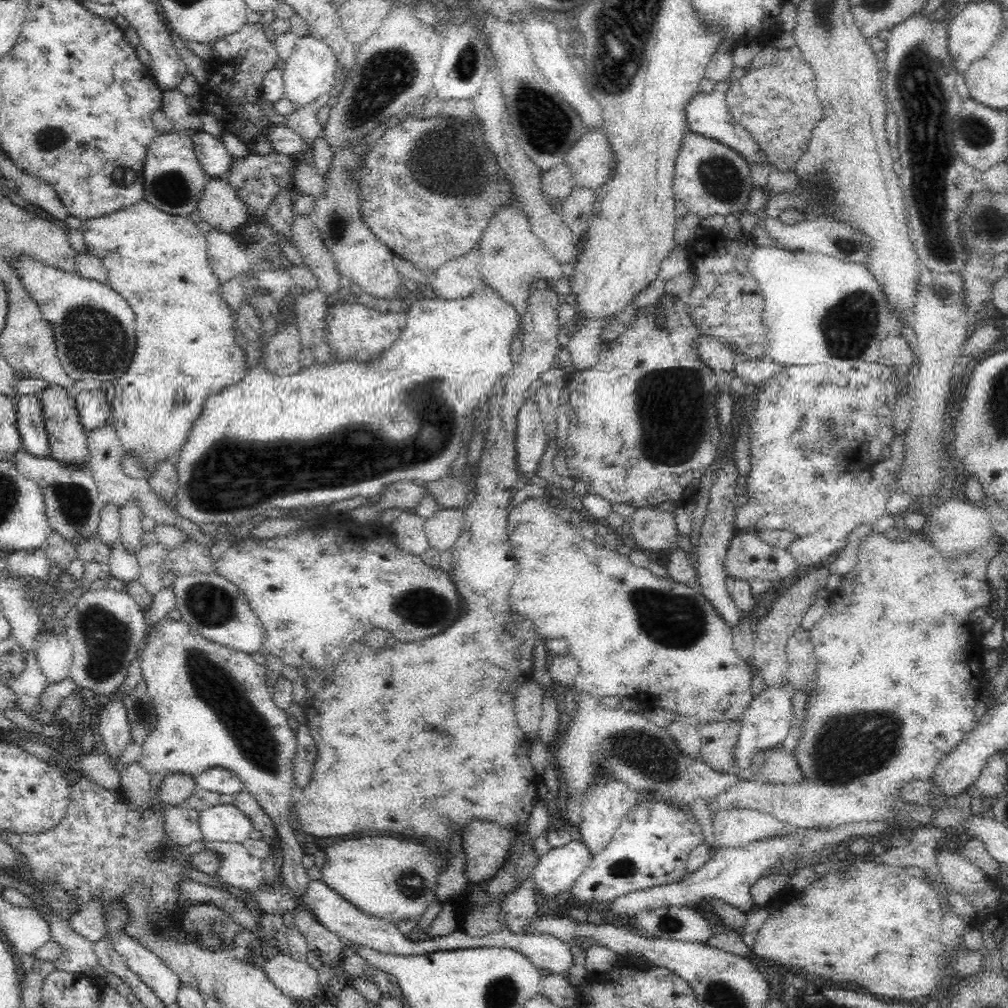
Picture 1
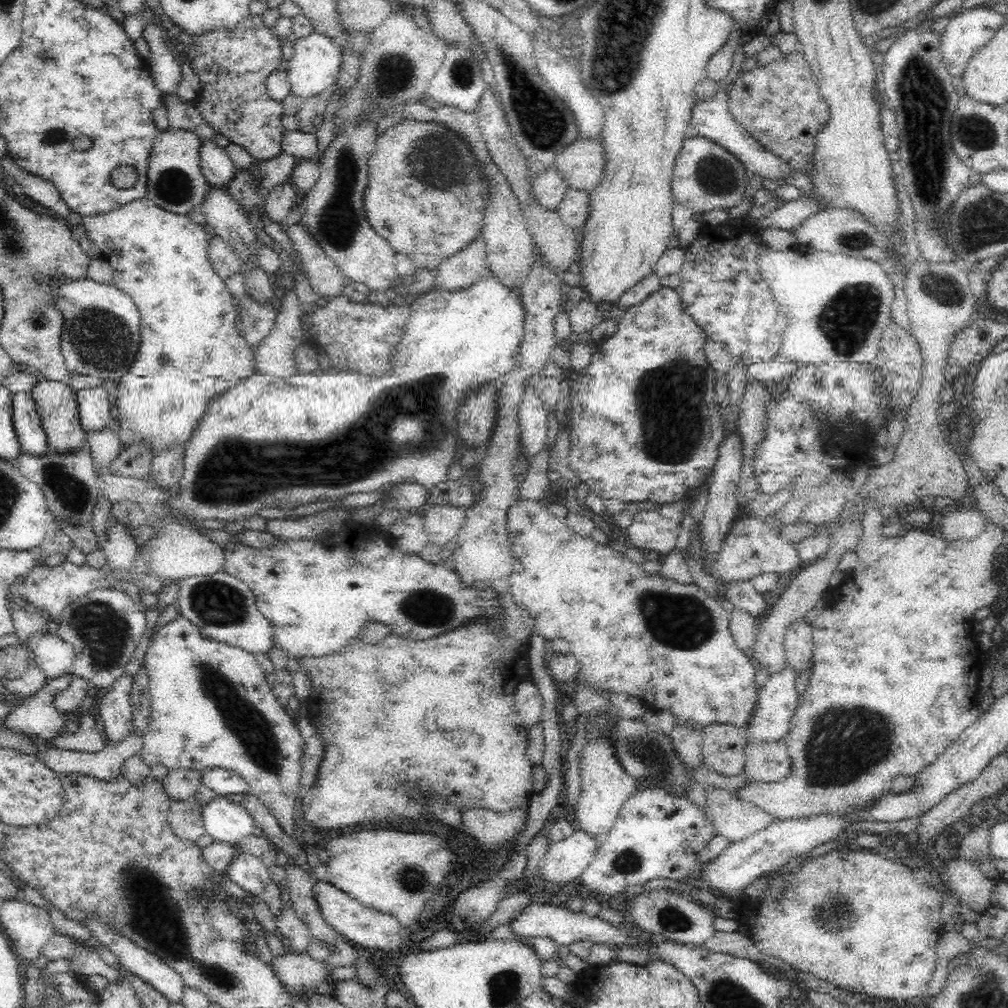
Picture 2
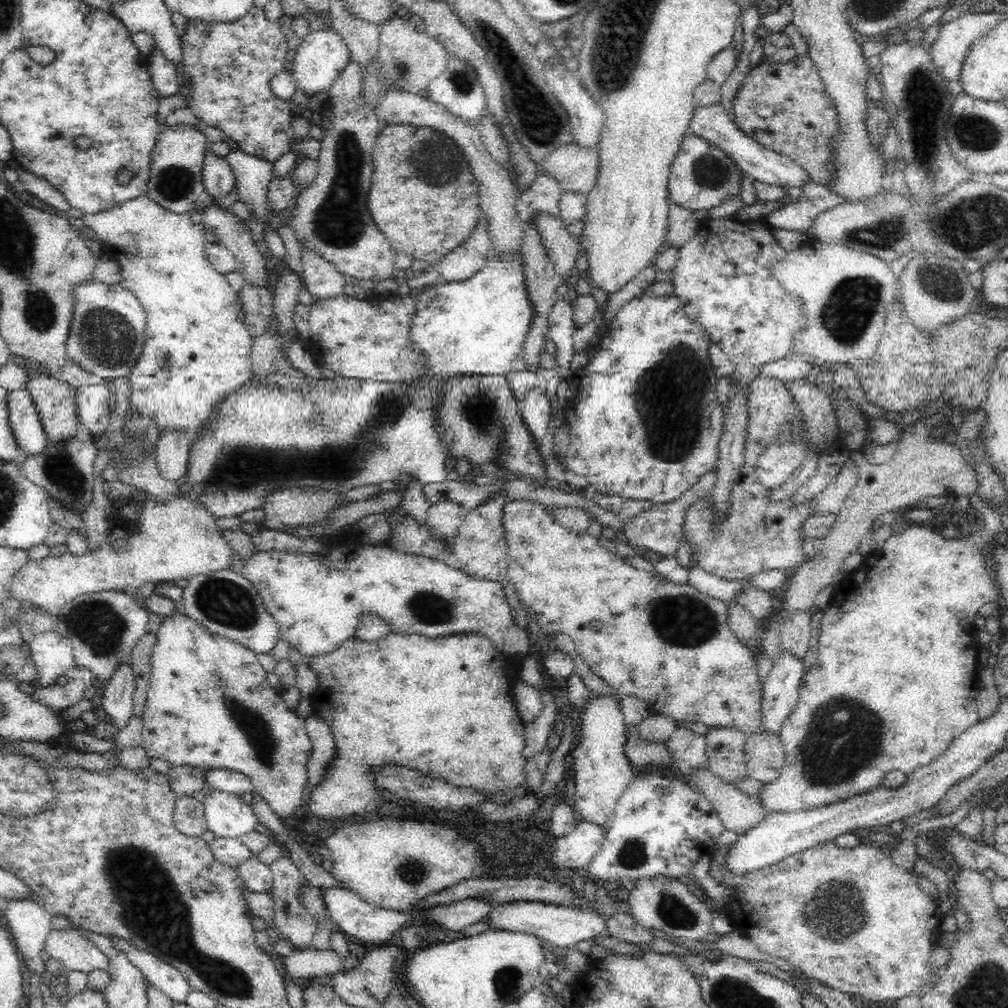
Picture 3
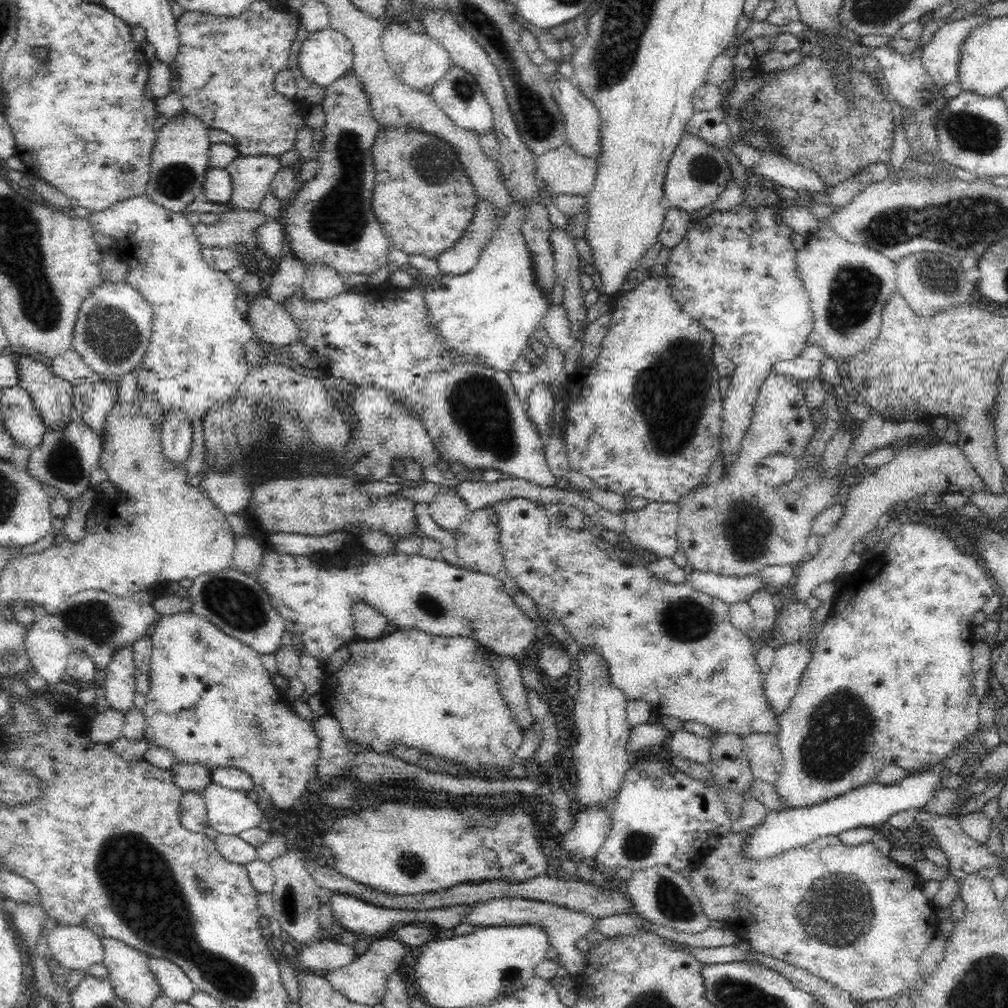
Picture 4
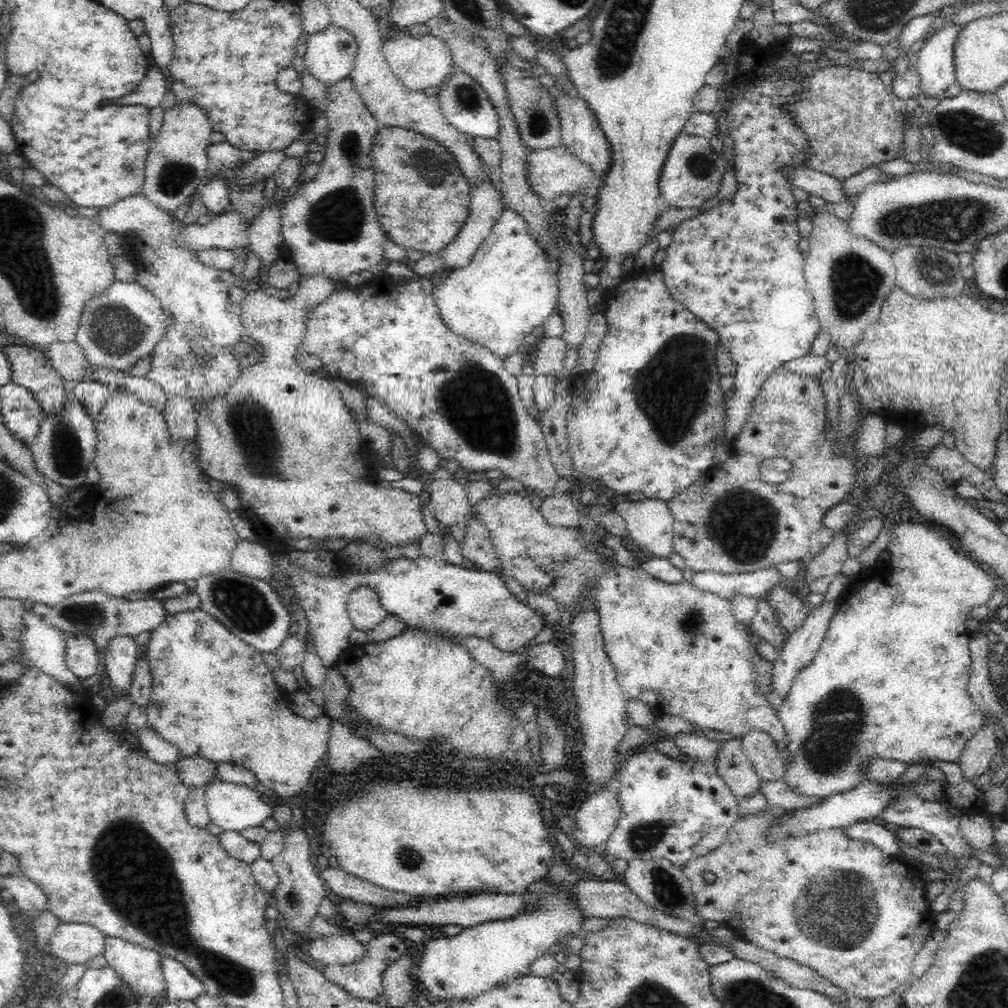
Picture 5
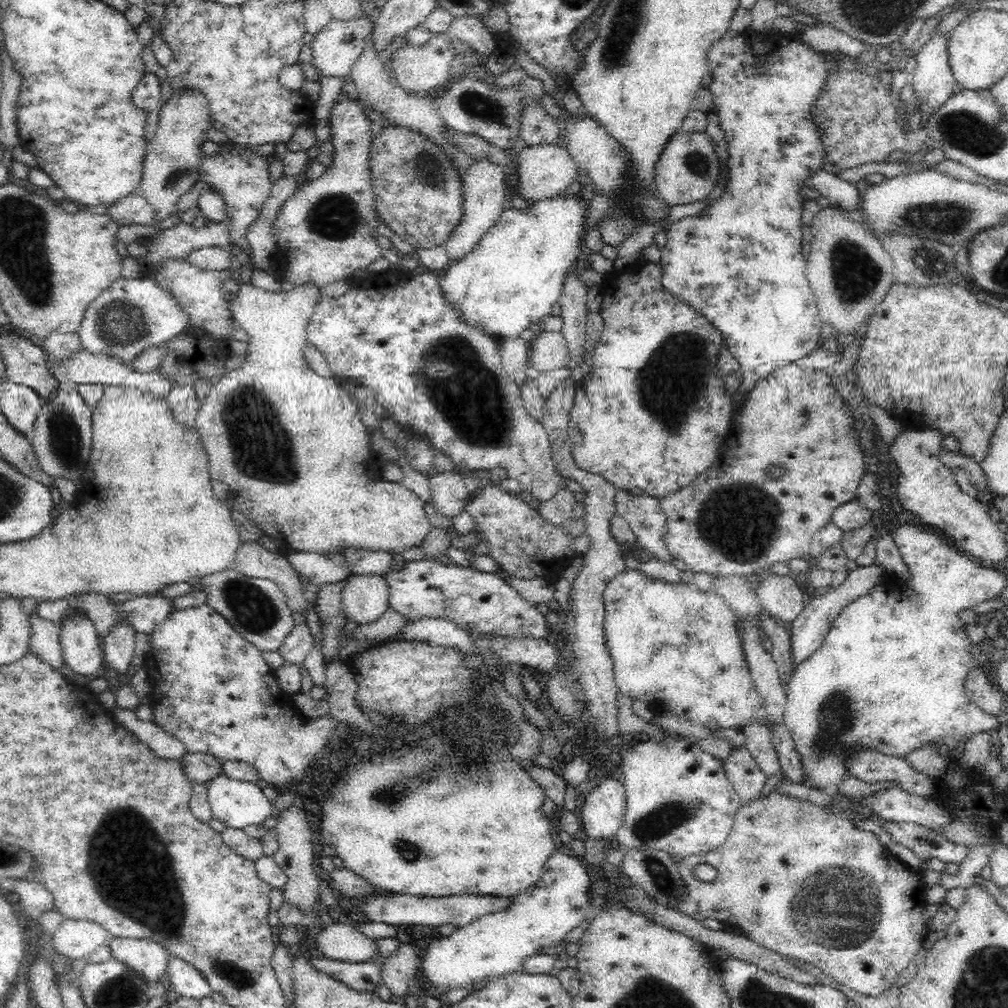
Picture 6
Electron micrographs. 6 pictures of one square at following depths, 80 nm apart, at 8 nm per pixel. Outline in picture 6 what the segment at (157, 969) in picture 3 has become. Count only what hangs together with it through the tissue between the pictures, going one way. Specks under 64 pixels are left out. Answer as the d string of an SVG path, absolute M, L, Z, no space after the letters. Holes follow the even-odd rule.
M171 956L168 959L165 974L169 977L168 988L172 988L178 997L200 1000L211 996L210 985L202 973L178 957Z

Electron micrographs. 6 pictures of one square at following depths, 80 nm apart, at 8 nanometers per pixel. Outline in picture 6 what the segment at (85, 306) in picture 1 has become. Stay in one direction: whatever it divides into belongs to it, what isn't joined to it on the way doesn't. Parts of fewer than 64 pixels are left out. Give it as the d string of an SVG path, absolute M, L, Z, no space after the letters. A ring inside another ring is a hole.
M141 276L136 279L117 279L108 290L97 296L86 307L84 316L77 330L82 349L93 356L108 356L120 361L124 365L130 365L142 352L162 346L168 338L182 332L186 328L188 315L178 307L174 297L168 291L161 290L160 286L149 276Z

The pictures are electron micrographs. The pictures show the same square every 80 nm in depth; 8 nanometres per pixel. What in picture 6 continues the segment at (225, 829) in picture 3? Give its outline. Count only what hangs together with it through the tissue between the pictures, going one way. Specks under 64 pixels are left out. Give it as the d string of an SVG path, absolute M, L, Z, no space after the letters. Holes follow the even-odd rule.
M221 772L212 780L205 782L205 787L212 816L227 828L243 830L248 826L271 823L275 802L268 801L258 786L249 782L232 780Z

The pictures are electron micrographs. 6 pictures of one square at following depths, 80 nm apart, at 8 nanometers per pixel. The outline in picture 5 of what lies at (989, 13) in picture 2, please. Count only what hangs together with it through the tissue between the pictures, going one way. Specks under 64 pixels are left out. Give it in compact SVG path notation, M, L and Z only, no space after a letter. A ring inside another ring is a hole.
M944 25L936 30L917 53L915 64L926 96L941 98L942 92L956 82L954 45L963 25Z

